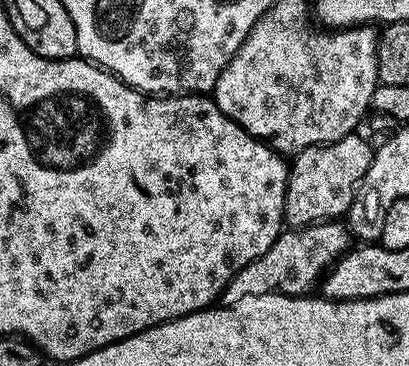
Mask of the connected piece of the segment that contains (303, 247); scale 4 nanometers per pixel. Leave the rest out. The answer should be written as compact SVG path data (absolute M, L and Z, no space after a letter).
M326 220L308 224L305 228L288 228L281 231L280 236L254 262L242 266L238 274L224 287L219 303L231 306L242 302L242 298L250 298L258 294L282 294L283 296L302 296L313 291L312 283L319 281L324 273L349 251L350 233L343 223Z

